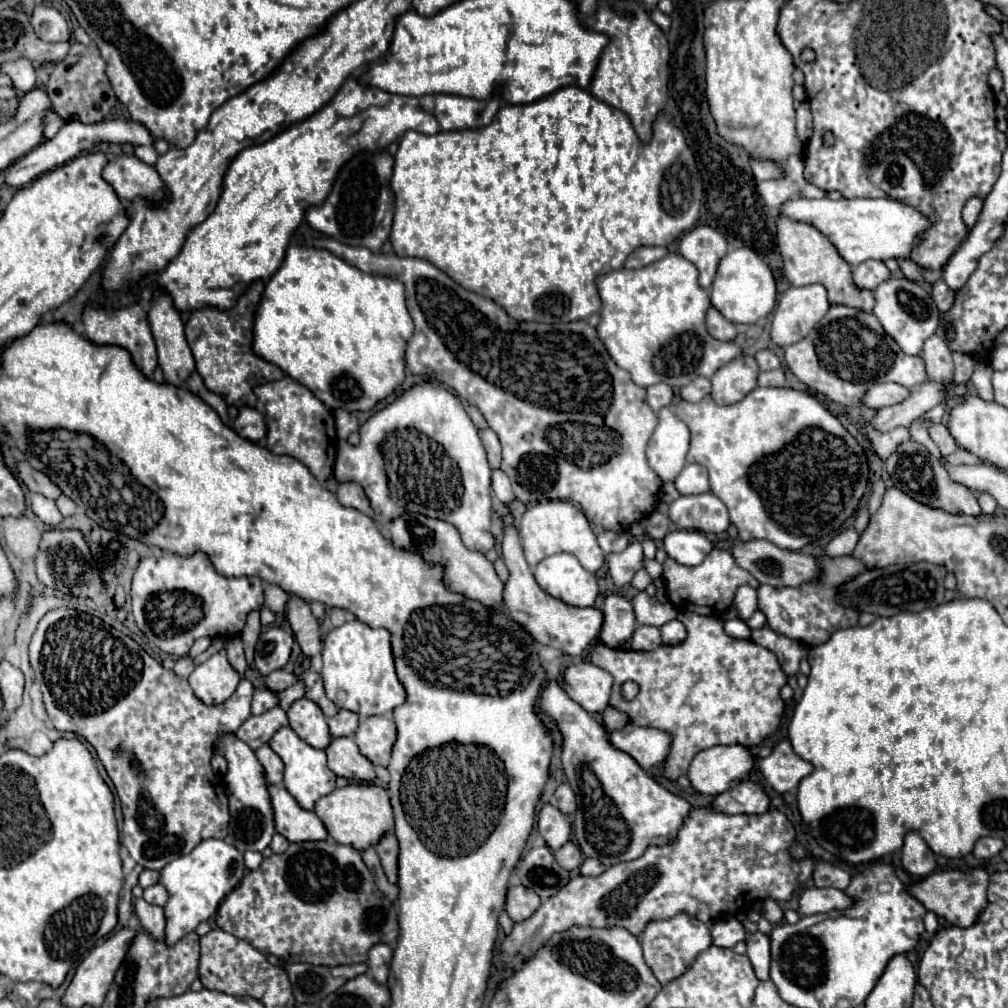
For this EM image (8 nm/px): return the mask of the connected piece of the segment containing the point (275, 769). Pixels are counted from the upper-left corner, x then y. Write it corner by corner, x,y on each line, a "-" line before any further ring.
262,745
256,751
258,761
262,763
264,771
266,771
266,781
272,785
280,785
282,783
282,775
284,775
284,763
282,759
270,749
270,745

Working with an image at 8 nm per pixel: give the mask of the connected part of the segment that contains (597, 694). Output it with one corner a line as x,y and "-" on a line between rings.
592,663
570,665
564,671
564,691
588,713
602,713
608,707
612,677

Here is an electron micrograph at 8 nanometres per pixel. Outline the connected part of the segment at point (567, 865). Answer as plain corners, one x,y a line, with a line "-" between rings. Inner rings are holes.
568,841
564,847
554,851
554,859
558,861
558,865
562,865
566,871
574,871
576,867
580,867
584,855
578,849
578,845
574,845
572,841

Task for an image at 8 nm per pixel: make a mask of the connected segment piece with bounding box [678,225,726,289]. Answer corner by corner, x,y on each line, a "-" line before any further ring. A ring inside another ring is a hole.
698,225
682,235
678,249
682,257
686,257
698,267
700,287
708,289
716,275
718,261
726,255
724,235
708,225

